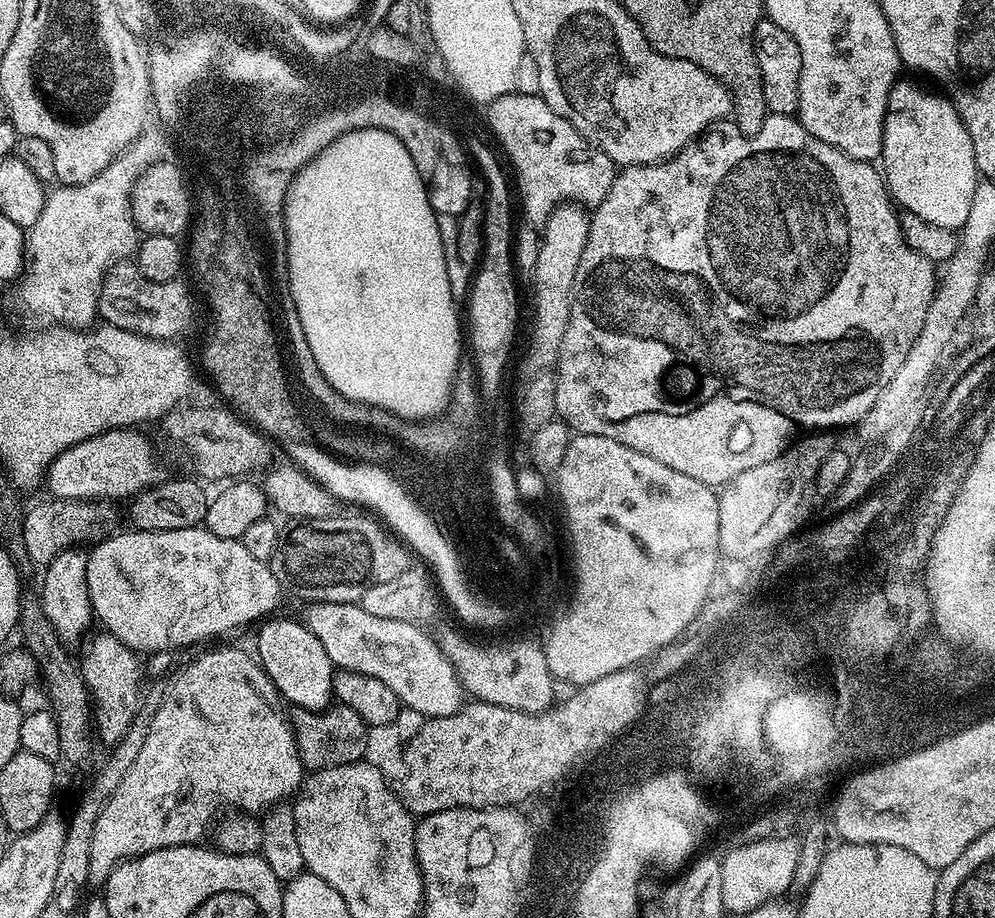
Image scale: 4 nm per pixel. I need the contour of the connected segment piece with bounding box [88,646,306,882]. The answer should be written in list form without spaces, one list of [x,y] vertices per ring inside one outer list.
[[[232,646],[232,656],[218,658],[218,662],[222,662],[216,678],[220,680],[218,712],[208,712],[206,720],[196,718],[188,724],[176,724],[178,728],[174,730],[158,730],[155,722],[150,722],[138,758],[98,814],[90,846],[89,881],[107,881],[116,867],[134,856],[144,856],[163,848],[195,845],[204,832],[204,823],[212,816],[212,804],[232,804],[228,806],[256,814],[265,806],[287,801],[284,799],[288,795],[289,799],[299,789],[306,769],[296,749],[296,739],[285,709],[276,708],[282,704],[282,697],[263,667],[253,657],[252,660],[240,646]]]

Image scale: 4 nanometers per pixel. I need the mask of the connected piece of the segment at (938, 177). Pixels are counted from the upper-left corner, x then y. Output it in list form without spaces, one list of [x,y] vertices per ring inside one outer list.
[[[897,82],[892,88],[888,99],[888,112],[884,116],[882,175],[893,201],[903,211],[918,214],[918,218],[934,226],[960,230],[963,229],[970,214],[970,206],[976,193],[978,183],[976,150],[956,105],[947,95],[937,92],[931,92],[920,84],[904,84],[904,82]]]

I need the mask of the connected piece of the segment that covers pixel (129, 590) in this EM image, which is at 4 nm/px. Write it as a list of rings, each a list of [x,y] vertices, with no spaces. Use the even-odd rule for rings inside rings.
[[[201,526],[198,528],[183,528],[182,530],[166,530],[165,532],[145,532],[143,530],[131,530],[132,532],[120,532],[117,531],[115,535],[111,538],[105,538],[99,543],[95,545],[96,549],[91,549],[88,552],[88,565],[86,566],[86,582],[88,583],[88,589],[90,590],[90,596],[92,598],[92,608],[94,611],[94,616],[97,621],[100,620],[102,623],[105,624],[107,631],[118,637],[123,644],[127,646],[127,648],[132,649],[133,652],[137,654],[145,654],[144,652],[148,652],[147,654],[157,654],[159,652],[171,652],[175,653],[177,651],[176,648],[184,648],[187,644],[196,644],[199,640],[204,640],[207,636],[216,636],[219,632],[228,632],[231,628],[236,628],[239,624],[244,624],[247,620],[256,620],[259,621],[261,618],[267,617],[269,614],[267,612],[272,612],[275,610],[276,607],[280,604],[280,596],[282,597],[282,589],[280,587],[280,583],[278,582],[278,578],[276,577],[275,571],[265,561],[259,560],[258,558],[253,558],[251,554],[246,551],[246,546],[240,540],[229,540],[226,536],[215,536],[213,532],[209,532],[207,528]]]

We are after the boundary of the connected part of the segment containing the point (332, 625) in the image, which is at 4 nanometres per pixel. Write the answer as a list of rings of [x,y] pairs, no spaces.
[[[359,603],[354,604],[308,604],[305,607],[302,623],[304,627],[322,642],[322,648],[326,650],[328,657],[337,669],[346,672],[366,674],[370,678],[378,678],[378,682],[386,682],[390,690],[400,699],[405,709],[413,708],[421,712],[421,717],[449,716],[459,712],[466,704],[466,693],[456,671],[448,657],[441,651],[439,643],[432,640],[423,632],[419,623],[407,624],[406,622],[394,622],[394,618],[378,618],[375,614],[366,614],[366,610]]]

